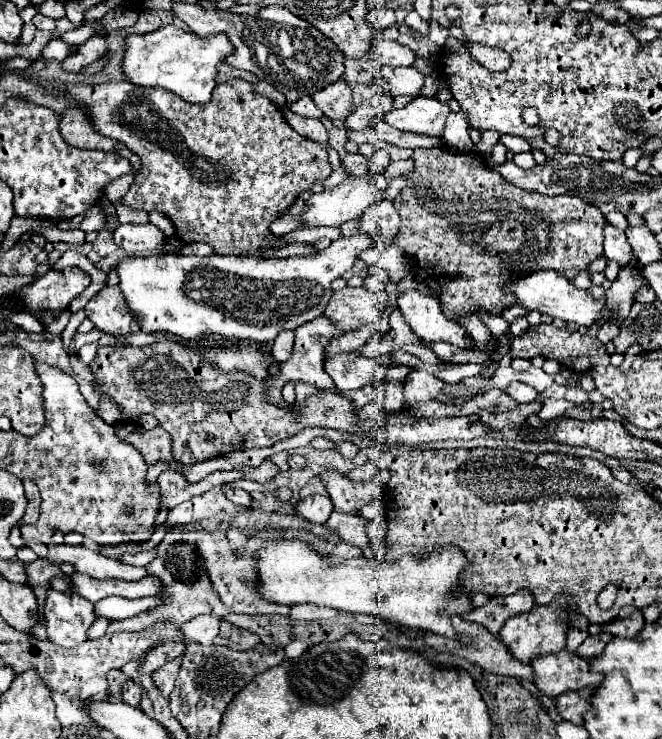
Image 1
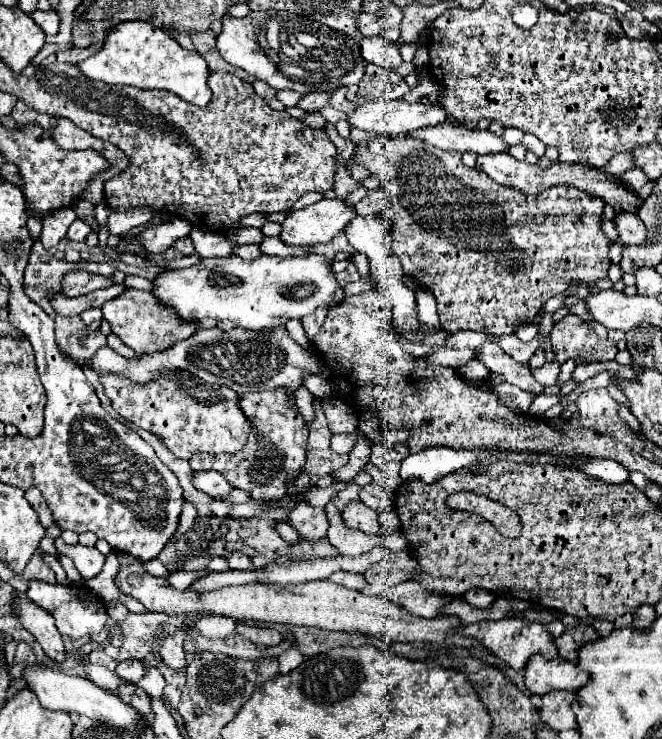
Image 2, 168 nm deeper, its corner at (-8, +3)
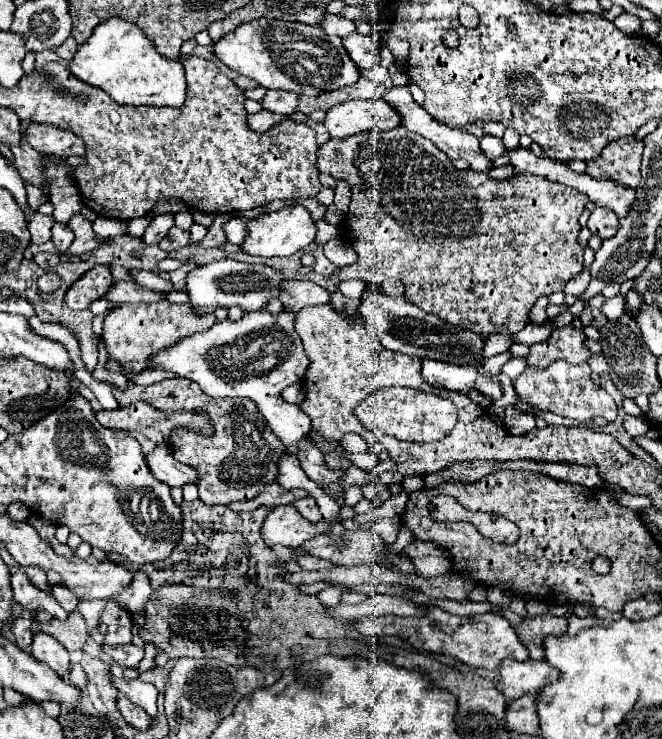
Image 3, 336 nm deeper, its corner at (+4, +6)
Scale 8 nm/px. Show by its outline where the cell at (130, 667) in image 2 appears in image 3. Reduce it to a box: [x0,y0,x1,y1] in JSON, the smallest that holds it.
[102,644,144,668]

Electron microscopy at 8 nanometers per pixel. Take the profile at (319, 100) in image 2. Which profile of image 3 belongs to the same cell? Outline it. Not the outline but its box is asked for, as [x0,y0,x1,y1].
[260,90,298,114]

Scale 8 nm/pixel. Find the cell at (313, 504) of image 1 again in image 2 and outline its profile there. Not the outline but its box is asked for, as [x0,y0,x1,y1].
[288,503,328,539]

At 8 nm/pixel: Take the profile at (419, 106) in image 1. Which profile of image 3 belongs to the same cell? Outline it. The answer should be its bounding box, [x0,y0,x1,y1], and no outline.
[322,100,400,138]

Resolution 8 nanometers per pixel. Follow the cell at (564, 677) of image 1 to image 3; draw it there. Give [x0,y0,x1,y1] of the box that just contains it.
[500,658,560,700]

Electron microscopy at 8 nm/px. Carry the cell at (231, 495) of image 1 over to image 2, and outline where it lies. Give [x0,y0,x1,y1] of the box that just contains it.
[194,471,232,497]

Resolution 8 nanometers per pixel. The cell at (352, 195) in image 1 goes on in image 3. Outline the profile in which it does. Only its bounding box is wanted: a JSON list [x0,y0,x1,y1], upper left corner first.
[240,206,316,256]

